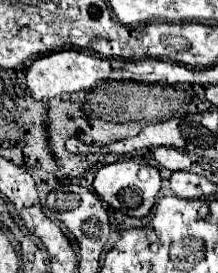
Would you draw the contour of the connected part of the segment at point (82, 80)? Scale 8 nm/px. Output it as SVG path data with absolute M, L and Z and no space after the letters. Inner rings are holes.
M65 49L65 51L55 51L51 55L39 57L31 63L27 69L27 87L29 93L35 101L45 101L51 99L59 93L73 93L73 91L87 91L95 87L101 81L107 81L109 75L113 73L113 63L109 59L101 59L95 55L81 53L77 49Z

